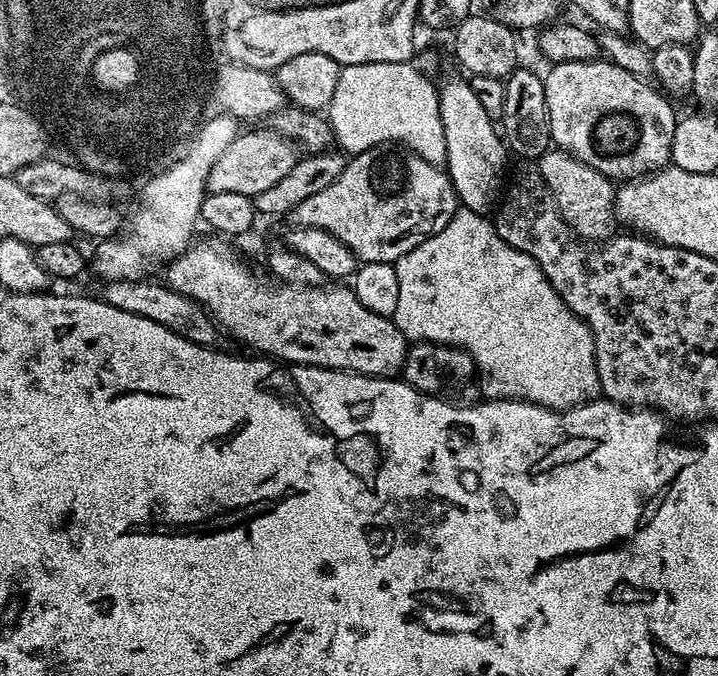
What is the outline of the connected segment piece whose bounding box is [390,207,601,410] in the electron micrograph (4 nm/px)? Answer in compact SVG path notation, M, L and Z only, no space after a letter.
M461 207L438 234L397 260L395 268L399 297L390 319L410 342L446 344L469 352L487 399L525 400L543 408L563 410L601 395L594 338L587 324L558 298L538 262L507 244L487 215Z

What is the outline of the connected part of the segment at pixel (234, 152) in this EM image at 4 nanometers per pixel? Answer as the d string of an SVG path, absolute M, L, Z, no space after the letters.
M264 126L259 128L262 129L258 132L241 131L218 158L218 162L210 167L208 192L246 194L254 198L262 194L262 190L275 186L285 174L290 174L290 170L294 170L294 166L302 158L298 145L275 130L269 130L267 127L264 129Z

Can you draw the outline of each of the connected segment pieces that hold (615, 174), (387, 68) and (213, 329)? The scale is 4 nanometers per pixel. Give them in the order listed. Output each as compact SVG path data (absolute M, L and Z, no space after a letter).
M607 58L566 61L552 64L548 69L544 76L544 89L550 134L555 147L578 158L578 162L586 162L586 166L598 170L613 182L638 180L649 173L656 173L671 161L672 139L678 116L672 113L668 105L669 97L653 87L647 79L628 73Z
M409 62L406 64L349 64L341 67L340 77L334 86L334 98L330 98L326 109L326 119L332 125L332 134L335 143L339 145L345 153L355 154L358 152L365 152L371 148L379 148L381 146L400 145L408 148L411 152L417 152L422 158L426 158L426 162L431 164L439 164L441 166L447 165L446 158L446 134L442 130L442 114L440 113L440 93L437 85L431 84L429 77L421 72L415 63Z
M148 278L136 281L107 281L104 289L98 292L99 299L105 300L110 306L118 310L126 310L130 314L138 314L142 318L150 318L195 344L212 346L217 343L218 328L210 319L204 307L182 294L169 290L163 283L151 284Z

